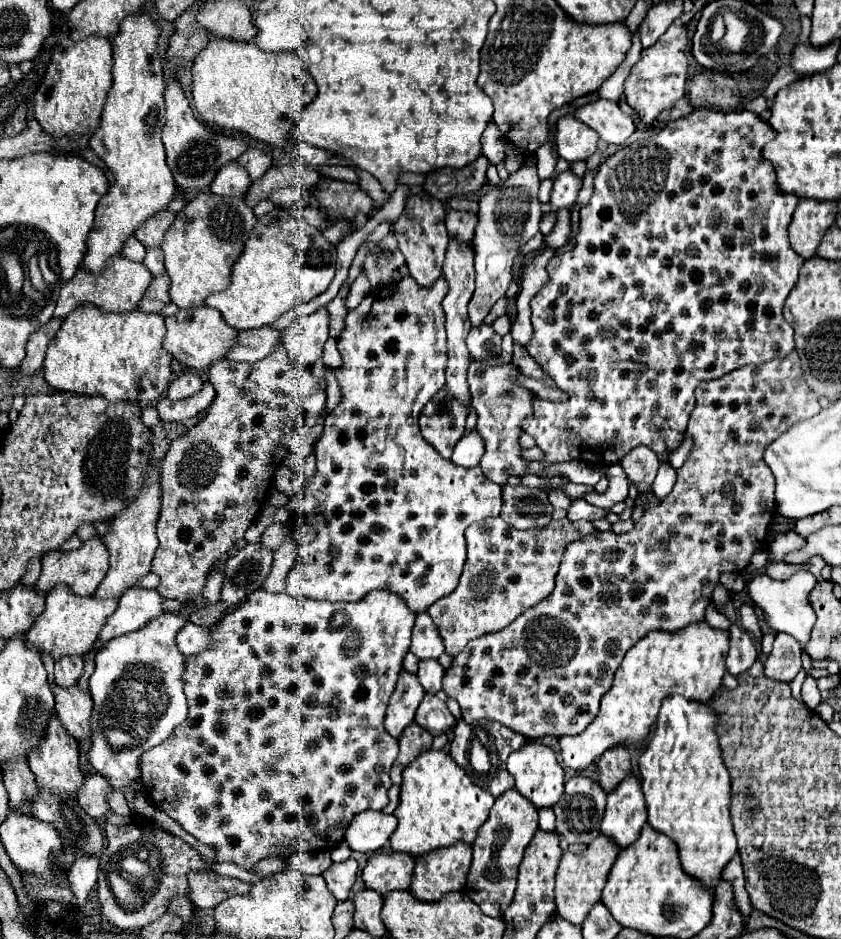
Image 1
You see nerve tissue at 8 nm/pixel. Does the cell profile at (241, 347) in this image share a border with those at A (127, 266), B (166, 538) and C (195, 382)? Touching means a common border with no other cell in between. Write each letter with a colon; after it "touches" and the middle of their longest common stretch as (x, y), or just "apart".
A: apart
B: touches (252, 361)
C: apart

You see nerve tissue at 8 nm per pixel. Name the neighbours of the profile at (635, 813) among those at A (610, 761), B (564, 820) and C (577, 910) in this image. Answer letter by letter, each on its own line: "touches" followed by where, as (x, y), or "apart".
A: touches (618, 782)
B: touches (604, 814)
C: touches (612, 840)

